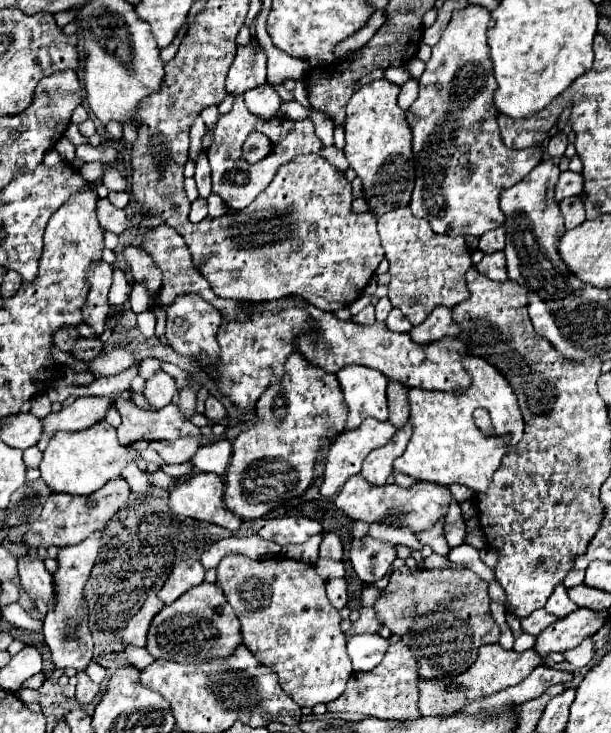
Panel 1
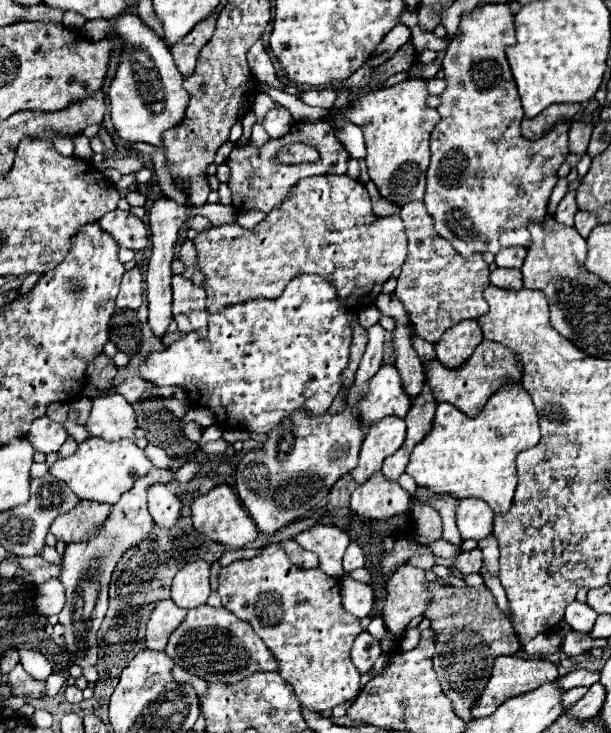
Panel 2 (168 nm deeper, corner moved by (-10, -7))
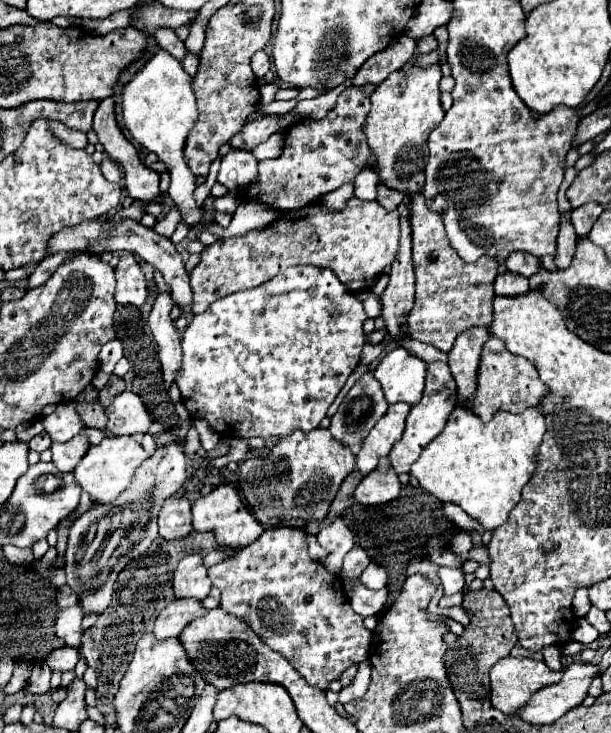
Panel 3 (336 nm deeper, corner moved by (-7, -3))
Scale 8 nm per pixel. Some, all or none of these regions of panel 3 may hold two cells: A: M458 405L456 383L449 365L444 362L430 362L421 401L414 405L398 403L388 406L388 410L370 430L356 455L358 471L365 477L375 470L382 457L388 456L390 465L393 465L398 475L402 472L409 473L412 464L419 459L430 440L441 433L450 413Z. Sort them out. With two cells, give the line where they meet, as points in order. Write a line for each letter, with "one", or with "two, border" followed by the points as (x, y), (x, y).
A: two, border (411, 405), (405, 418), (402, 434), (388, 451), (388, 455)

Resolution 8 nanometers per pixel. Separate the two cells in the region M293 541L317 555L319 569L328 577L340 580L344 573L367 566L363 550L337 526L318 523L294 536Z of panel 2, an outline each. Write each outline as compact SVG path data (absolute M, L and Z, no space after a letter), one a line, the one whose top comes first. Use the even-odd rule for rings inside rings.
M318 523L310 530L304 530L294 536L293 541L300 544L304 550L317 555L319 569L328 574L328 577L339 580L343 577L343 554L351 544L350 537L343 529Z
M351 542L343 554L343 568L345 573L351 573L352 570L365 566L367 566L367 560L365 554L363 554L363 550L360 549L357 543Z

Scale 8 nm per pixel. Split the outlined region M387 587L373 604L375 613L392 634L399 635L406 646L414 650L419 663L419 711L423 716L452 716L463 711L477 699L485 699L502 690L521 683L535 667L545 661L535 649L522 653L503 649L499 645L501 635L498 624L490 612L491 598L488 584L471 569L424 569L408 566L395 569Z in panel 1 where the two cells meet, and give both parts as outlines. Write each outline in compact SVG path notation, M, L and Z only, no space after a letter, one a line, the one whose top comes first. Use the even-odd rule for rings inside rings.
M403 566L395 569L389 580L377 603L372 606L382 624L392 634L399 635L405 645L417 654L421 678L431 680L460 675L476 662L480 646L499 644L501 631L490 615L488 584L471 569L410 569Z
M487 644L480 646L476 662L470 669L453 677L440 679L419 680L419 711L423 716L452 716L463 711L477 699L485 699L502 690L509 689L521 683L530 675L535 667L543 665L545 661L538 655L535 649L526 650L522 653L503 649L499 644Z

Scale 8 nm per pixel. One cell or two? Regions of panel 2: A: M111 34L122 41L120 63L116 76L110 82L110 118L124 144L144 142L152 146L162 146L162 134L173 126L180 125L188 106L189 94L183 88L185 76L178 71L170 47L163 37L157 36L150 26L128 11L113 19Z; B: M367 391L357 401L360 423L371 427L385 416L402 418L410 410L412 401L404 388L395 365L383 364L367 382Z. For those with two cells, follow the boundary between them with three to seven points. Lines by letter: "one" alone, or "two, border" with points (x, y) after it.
A: one
B: one

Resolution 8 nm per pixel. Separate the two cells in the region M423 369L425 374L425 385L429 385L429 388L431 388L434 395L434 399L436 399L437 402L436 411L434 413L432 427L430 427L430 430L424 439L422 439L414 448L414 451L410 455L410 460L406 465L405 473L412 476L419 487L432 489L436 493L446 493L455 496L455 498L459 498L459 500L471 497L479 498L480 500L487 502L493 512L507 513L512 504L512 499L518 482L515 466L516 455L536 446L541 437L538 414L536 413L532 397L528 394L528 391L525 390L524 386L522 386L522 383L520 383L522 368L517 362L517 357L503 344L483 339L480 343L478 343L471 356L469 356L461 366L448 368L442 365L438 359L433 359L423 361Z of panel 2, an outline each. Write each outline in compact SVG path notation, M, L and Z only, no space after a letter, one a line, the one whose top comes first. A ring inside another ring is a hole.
M483 339L461 366L448 368L438 359L423 361L425 385L429 385L436 402L449 402L467 416L476 417L493 392L505 382L520 383L522 368L515 354L503 344Z
M505 382L493 392L476 417L470 417L449 402L437 402L432 427L410 455L406 474L414 478L419 487L446 493L459 500L479 498L487 502L495 513L507 513L512 504L518 482L516 455L533 448L541 437L538 414L530 394L522 383Z

